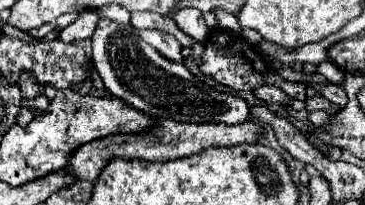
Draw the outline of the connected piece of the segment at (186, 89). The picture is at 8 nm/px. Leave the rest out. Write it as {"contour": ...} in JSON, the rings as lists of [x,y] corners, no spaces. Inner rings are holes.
{"contour":[[[100,19],[90,39],[92,39],[92,61],[106,89],[112,95],[124,99],[128,105],[140,109],[142,113],[148,113],[152,117],[170,117],[182,123],[236,125],[248,119],[248,105],[244,99],[208,87],[206,83],[196,79],[182,63],[166,61],[166,57],[162,57],[154,47],[142,41],[138,31],[130,23],[122,25],[112,19]],[[112,35],[114,35],[114,63],[110,59]]]}

